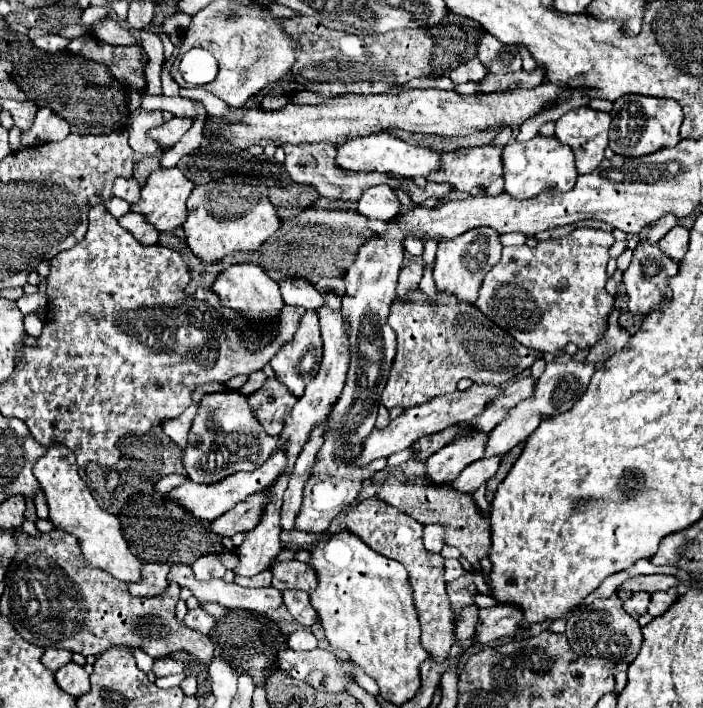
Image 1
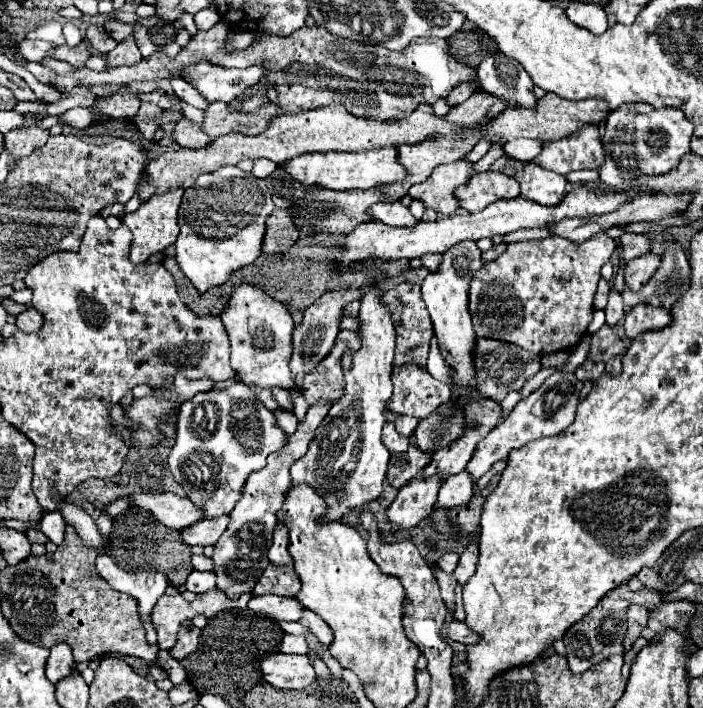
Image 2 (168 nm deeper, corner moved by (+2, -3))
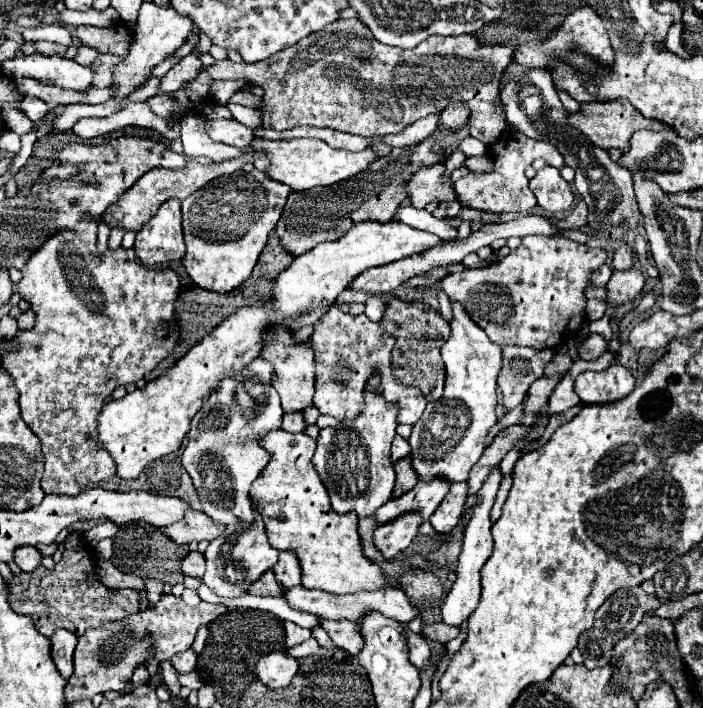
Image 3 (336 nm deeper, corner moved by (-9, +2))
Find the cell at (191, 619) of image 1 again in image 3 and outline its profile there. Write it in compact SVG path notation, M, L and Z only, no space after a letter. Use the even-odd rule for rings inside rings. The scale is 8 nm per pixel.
M188 648L184 652L178 652L174 658L172 658L172 666L176 666L178 672L192 672L194 666L196 666L196 652L194 648Z

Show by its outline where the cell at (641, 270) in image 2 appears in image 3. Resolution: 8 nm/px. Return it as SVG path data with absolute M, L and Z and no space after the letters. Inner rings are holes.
M632 266L630 270L614 270L610 282L606 284L608 300L616 302L616 304L634 300L642 290L644 280L646 280L646 276L636 266Z

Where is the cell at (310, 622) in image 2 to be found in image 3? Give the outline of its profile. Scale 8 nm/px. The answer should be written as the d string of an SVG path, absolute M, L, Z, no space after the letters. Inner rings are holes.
M322 620L320 626L328 632L328 636L334 640L334 644L350 654L358 654L360 650L360 632L356 628L356 622L350 622L350 620Z

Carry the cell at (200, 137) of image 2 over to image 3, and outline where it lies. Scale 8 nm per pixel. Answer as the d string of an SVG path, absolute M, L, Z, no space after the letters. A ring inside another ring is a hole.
M220 118L214 124L210 124L208 126L208 136L214 142L230 144L230 146L236 146L240 150L248 150L250 142L254 140L254 134L248 126L240 124L238 120L226 120L226 118Z

